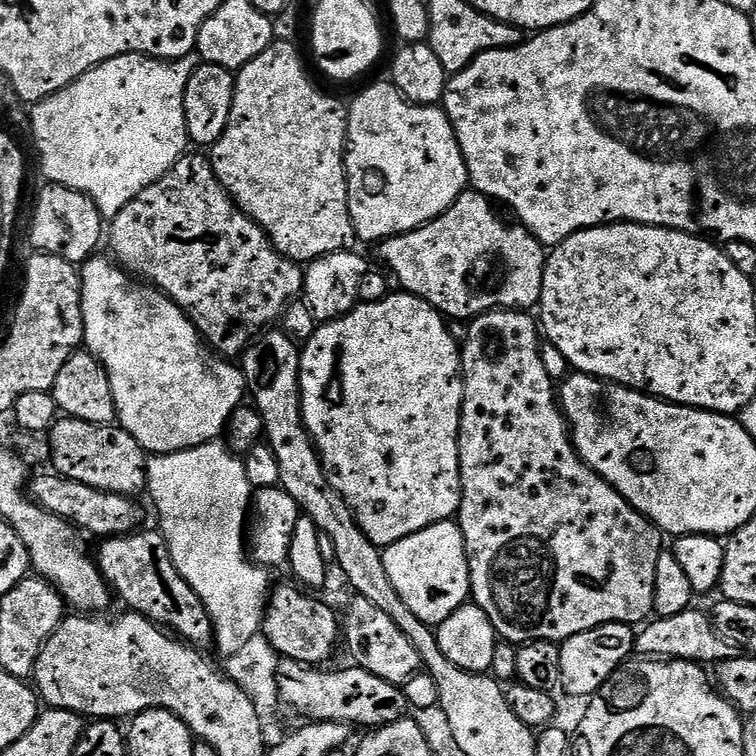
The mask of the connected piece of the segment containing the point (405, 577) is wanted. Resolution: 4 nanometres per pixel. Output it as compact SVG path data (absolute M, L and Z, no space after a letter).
M455 519L443 520L418 534L410 534L389 548L383 549L386 575L398 590L398 598L406 602L417 618L430 626L438 626L454 614L463 604L469 603L472 583L468 569L468 555L462 530Z

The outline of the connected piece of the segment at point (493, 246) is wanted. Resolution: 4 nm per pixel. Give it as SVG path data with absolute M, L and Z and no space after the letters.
M465 190L441 216L430 223L423 224L412 232L404 232L401 236L379 241L380 260L385 264L383 267L394 280L396 275L403 291L422 298L437 308L441 316L453 321L468 322L484 312L497 310L535 309L542 294L546 249L523 226L515 223L504 225L499 214L492 208L495 208L493 201L488 197L475 190Z

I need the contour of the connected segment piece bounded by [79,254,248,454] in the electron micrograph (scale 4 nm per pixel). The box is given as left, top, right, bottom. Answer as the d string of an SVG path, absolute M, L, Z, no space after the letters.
M100 254L93 256L79 269L80 293L82 294L82 322L84 323L83 347L95 356L97 362L104 367L106 374L110 378L110 390L114 394L114 406L116 407L116 419L119 427L127 430L144 447L145 453L148 454L181 452L182 450L190 450L203 444L219 441L225 435L231 417L245 403L248 383L243 371L237 365L235 368L232 365L235 363L229 362L227 359L213 358L201 337L200 331L192 325L190 318L185 316L179 306L170 297L164 295L159 288L149 286L147 283L133 278L119 264L111 259L108 259L109 261L103 260L102 256Z

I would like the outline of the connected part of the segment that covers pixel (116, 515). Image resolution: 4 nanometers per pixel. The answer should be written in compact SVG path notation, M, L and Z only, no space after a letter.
M59 474L40 476L31 481L30 496L36 505L45 508L50 514L67 520L81 533L89 532L92 536L107 538L109 536L126 536L137 531L140 524L140 508L131 496L119 496L113 492L103 492L94 486L68 480Z

